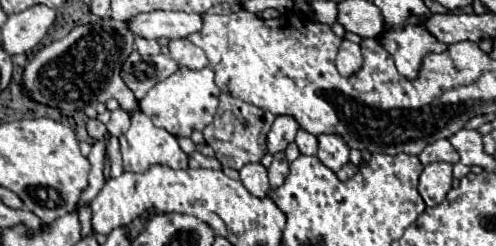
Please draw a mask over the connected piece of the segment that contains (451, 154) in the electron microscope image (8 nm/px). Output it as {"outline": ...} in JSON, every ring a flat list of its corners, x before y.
{"outline":[[437,140,433,144,429,144,421,154,419,154,421,164,431,164,431,162,459,162,459,154,455,152,455,148,451,146,449,140]]}

